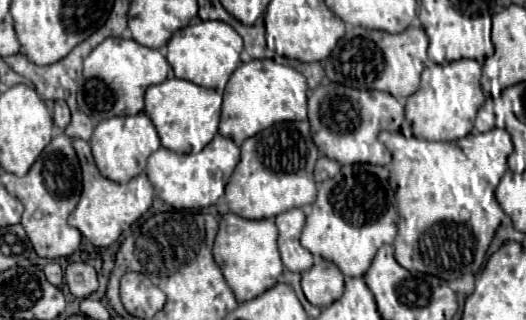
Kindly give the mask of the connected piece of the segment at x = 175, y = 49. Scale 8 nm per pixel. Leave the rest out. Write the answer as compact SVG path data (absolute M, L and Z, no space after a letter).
M201 21L197 25L179 29L171 37L171 41L167 43L167 61L179 79L193 81L201 87L217 89L221 93L231 73L239 67L241 51L243 51L243 41L233 27L225 25L223 21Z

